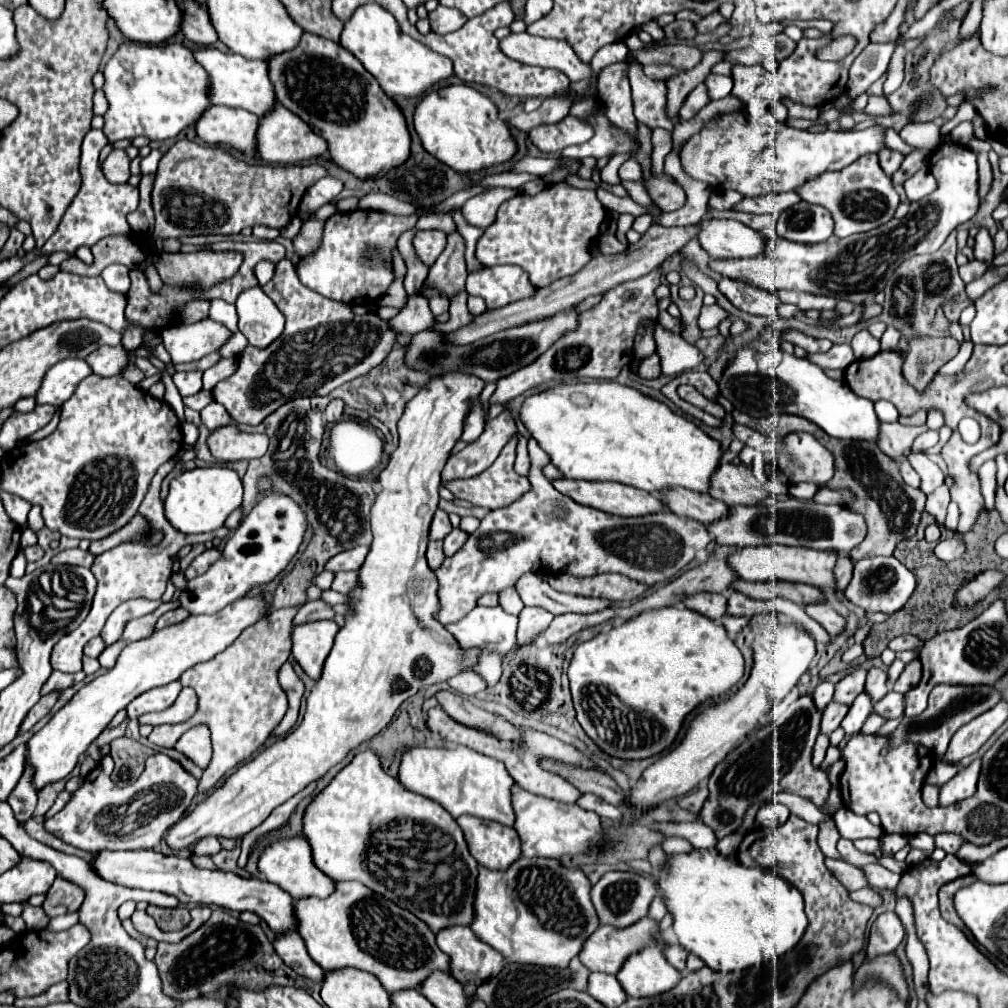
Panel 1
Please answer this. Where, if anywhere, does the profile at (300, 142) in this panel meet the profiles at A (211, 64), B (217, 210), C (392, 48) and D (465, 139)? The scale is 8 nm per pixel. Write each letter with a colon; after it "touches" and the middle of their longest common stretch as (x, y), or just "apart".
A: touches (270, 112)
B: touches (289, 164)
C: apart
D: apart

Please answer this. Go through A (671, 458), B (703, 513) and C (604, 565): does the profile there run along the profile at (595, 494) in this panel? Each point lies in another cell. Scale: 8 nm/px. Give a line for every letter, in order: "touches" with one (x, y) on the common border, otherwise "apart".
A: touches (612, 481)
B: touches (662, 501)
C: touches (600, 509)

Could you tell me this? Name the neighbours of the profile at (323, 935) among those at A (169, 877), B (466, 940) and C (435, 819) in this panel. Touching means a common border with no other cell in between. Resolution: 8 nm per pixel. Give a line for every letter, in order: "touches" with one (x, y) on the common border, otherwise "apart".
A: touches (296, 915)
B: touches (444, 951)
C: touches (392, 901)

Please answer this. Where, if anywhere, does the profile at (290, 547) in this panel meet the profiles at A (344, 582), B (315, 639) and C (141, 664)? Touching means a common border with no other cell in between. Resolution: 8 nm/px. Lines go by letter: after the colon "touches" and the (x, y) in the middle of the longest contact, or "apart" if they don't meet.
A: apart
B: apart
C: touches (219, 609)

